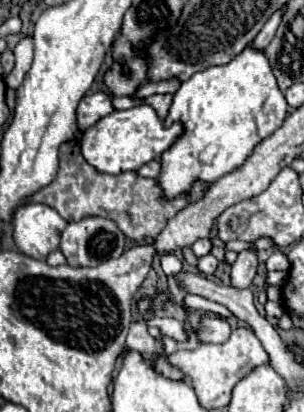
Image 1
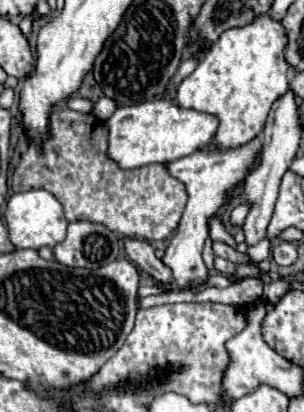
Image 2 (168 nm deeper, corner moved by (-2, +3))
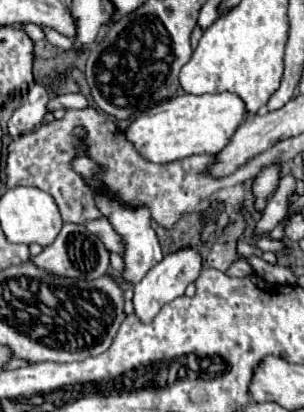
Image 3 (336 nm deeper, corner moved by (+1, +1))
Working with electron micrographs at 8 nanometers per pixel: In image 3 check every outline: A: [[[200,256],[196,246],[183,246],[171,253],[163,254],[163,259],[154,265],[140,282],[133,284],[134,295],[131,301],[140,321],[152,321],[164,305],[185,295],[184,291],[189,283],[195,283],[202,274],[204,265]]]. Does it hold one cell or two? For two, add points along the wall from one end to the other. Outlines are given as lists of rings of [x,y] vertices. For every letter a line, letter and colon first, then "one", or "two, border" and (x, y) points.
A: one

